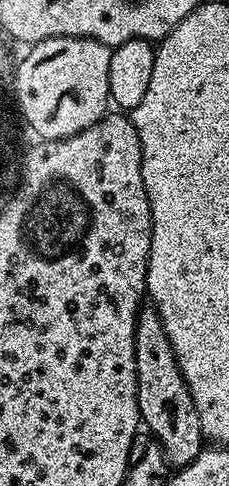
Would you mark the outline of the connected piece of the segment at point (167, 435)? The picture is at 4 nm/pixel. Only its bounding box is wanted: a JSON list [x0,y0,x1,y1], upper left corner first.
[136,306,204,470]

